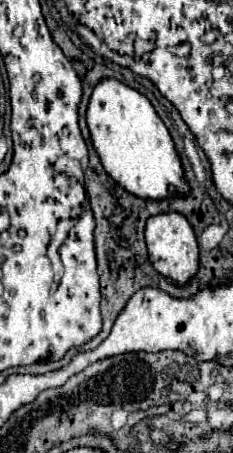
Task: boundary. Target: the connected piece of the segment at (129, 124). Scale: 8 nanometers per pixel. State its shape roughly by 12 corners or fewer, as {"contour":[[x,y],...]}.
{"contour":[[114,78],[86,120],[104,170],[144,200],[190,190],[166,124]]}

